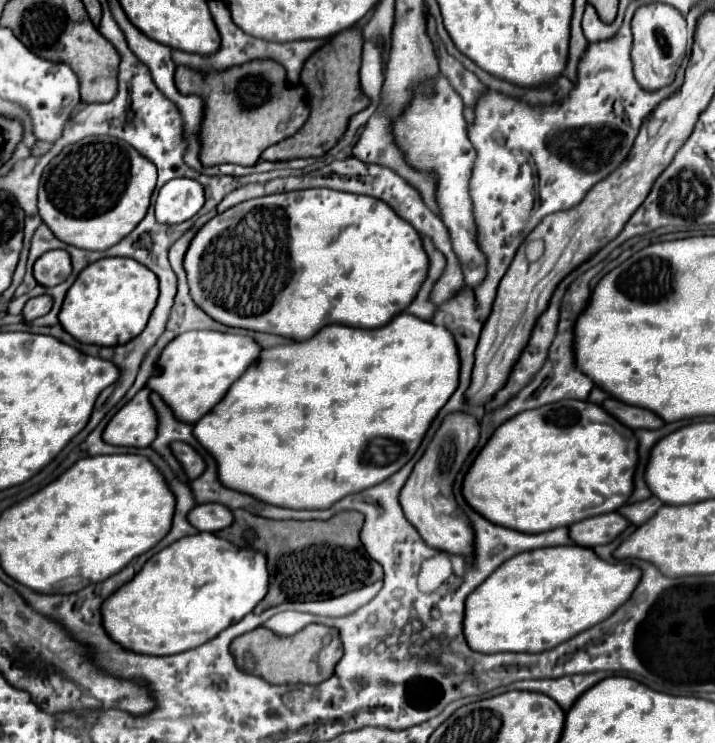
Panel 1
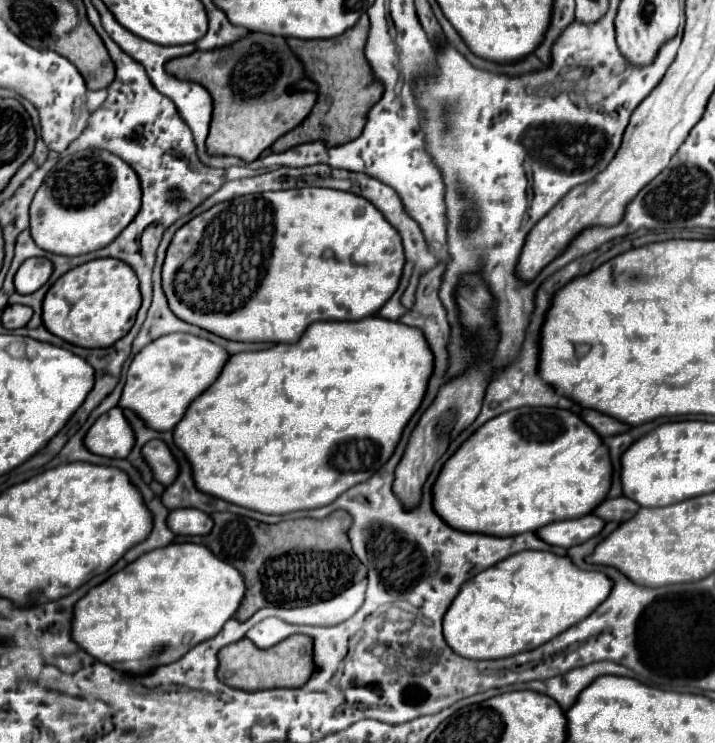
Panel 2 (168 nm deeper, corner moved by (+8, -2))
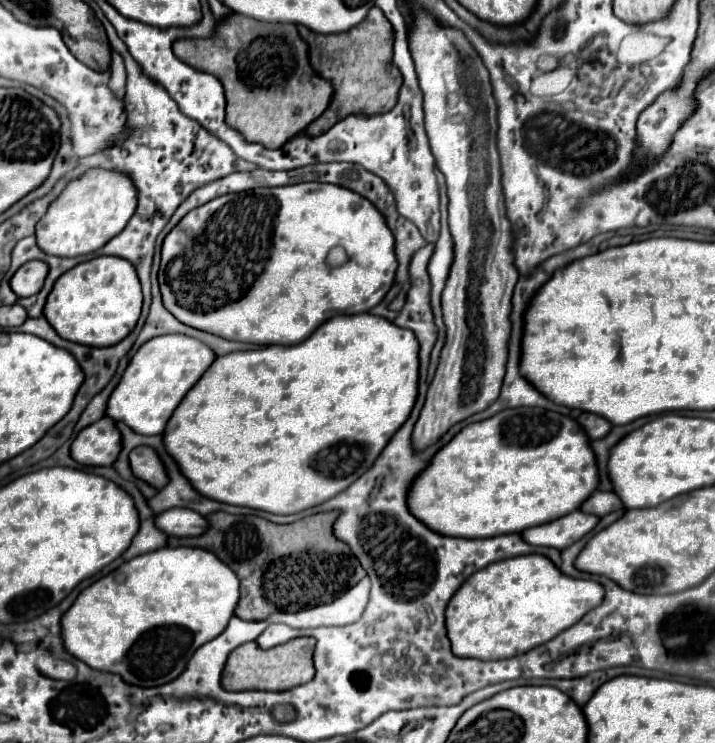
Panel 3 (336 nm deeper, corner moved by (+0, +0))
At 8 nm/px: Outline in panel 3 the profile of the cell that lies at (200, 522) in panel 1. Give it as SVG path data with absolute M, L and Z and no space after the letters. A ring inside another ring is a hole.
M168 509L168 513L156 515L156 527L166 535L176 537L194 537L208 529L208 521L204 515L192 509Z

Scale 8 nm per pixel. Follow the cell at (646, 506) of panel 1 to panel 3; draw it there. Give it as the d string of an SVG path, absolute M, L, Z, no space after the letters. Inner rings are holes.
M596 491L588 503L584 503L580 507L582 511L586 513L592 513L592 515L598 515L598 517L604 517L612 511L618 511L618 509L624 509L624 503L620 501L620 497L616 493L606 493L606 491Z

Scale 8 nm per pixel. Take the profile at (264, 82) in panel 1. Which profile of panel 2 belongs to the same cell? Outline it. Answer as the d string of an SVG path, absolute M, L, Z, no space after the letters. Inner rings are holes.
M250 31L232 45L170 59L166 71L178 79L196 81L210 91L214 115L206 139L208 151L236 155L244 161L258 159L278 137L298 127L316 103L314 91L300 91L296 87L298 81L306 79L304 67L280 35Z

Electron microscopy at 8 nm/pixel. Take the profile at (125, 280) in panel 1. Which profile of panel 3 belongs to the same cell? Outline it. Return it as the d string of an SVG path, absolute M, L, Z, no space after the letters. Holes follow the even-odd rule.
M96 257L72 267L54 283L44 317L66 341L88 347L110 347L120 343L136 327L140 311L142 289L132 263L122 257Z

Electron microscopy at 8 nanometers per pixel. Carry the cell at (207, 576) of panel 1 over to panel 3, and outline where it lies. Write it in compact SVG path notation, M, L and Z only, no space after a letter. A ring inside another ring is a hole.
M162 547L126 561L110 575L86 587L62 617L62 639L68 653L92 669L118 673L126 683L156 687L176 679L192 653L218 637L240 599L240 581L224 561L200 547Z

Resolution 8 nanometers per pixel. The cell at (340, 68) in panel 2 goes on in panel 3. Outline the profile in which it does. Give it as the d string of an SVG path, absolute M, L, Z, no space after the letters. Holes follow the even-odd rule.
M372 7L366 19L346 33L320 35L312 33L302 25L298 27L298 33L308 43L310 65L316 69L318 75L326 77L334 87L334 99L330 101L326 111L304 129L306 135L316 137L326 133L332 125L350 115L380 115L396 105L398 89L402 85L402 75L392 65L394 29L378 7Z

